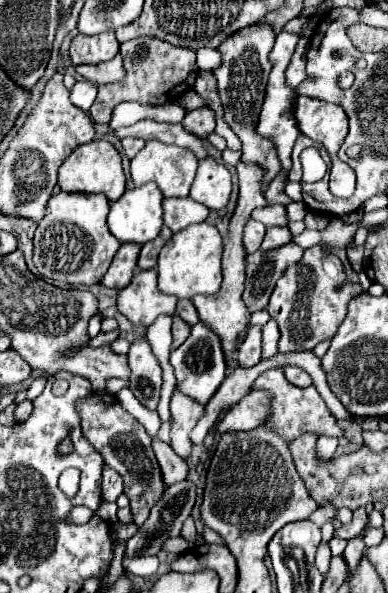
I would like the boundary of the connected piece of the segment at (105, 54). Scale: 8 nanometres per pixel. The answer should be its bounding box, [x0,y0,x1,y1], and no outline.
[70,30,118,66]

